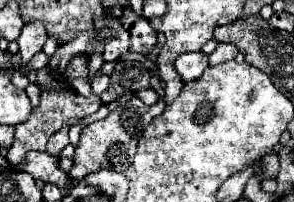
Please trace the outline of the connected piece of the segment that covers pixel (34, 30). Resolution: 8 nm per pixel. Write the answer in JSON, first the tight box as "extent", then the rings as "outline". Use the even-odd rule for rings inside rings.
{"extent":[18,21,48,63],"outline":[[[40,21],[24,25],[24,29],[22,29],[20,37],[18,37],[22,63],[28,63],[38,51],[42,51],[42,45],[44,45],[46,39],[48,39],[48,33],[46,33],[46,29],[44,29],[44,25]]]}

